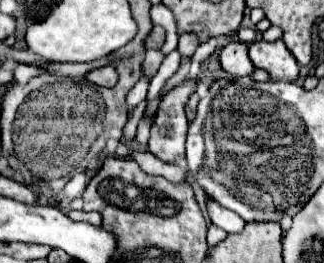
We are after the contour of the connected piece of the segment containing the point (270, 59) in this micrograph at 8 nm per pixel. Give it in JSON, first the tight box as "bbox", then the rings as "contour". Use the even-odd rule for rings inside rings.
{"bbox":[249,39,299,81],"contour":[[[281,39],[273,43],[253,41],[249,45],[249,57],[255,67],[265,69],[275,81],[295,81],[299,75],[299,63]]]}

